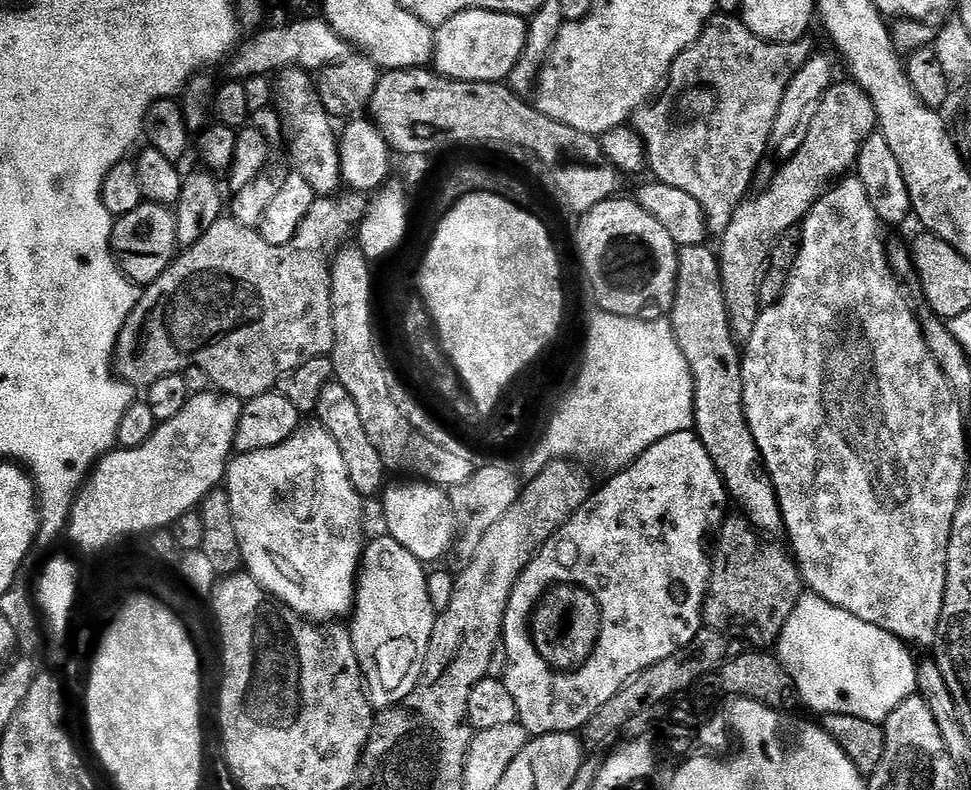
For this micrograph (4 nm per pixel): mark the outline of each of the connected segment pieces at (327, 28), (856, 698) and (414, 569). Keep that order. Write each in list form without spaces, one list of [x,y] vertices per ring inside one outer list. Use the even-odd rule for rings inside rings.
[[[323,18],[296,20],[285,28],[267,28],[251,35],[254,37],[244,44],[240,64],[244,67],[245,77],[267,77],[269,74],[279,73],[286,68],[300,68],[309,74],[319,74],[325,68],[347,60],[350,55],[350,45]]]
[[[801,595],[798,606],[794,606],[794,614],[790,614],[786,621],[774,652],[792,675],[798,696],[819,714],[850,714],[854,718],[866,718],[866,722],[883,725],[899,704],[917,695],[918,660],[908,653],[911,652],[909,645],[878,626],[862,622],[862,618],[854,618],[854,614],[826,602],[821,596]]]
[[[382,534],[377,540],[369,539],[356,577],[356,602],[350,616],[353,620],[350,631],[366,691],[377,709],[387,710],[401,704],[420,685],[437,615],[435,606],[430,602],[425,565],[389,534]]]

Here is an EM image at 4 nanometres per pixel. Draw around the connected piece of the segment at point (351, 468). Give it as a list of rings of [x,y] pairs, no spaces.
[[[333,382],[322,390],[322,398],[318,400],[318,406],[314,413],[315,419],[338,442],[338,450],[342,450],[342,459],[346,462],[346,474],[350,474],[350,482],[354,482],[354,490],[365,498],[371,496],[379,497],[386,488],[384,476],[386,469],[382,462],[382,454],[370,442],[370,434],[366,434],[366,425],[362,423],[362,418],[358,411],[358,406],[351,396],[350,390],[338,382]]]

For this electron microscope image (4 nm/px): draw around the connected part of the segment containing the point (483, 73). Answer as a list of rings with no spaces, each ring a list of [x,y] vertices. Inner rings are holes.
[[[466,10],[462,14],[454,14],[450,22],[435,29],[432,64],[435,71],[447,80],[499,84],[507,81],[514,66],[518,66],[518,58],[522,58],[522,46],[526,46],[527,33],[528,20],[525,17],[486,10]]]

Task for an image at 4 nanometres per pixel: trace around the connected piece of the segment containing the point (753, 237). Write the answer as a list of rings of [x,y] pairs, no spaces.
[[[833,83],[818,106],[818,114],[814,114],[806,142],[783,161],[784,165],[773,174],[768,188],[762,189],[757,196],[749,195],[738,210],[734,210],[730,226],[726,226],[724,235],[718,240],[718,259],[726,310],[737,345],[747,344],[754,334],[754,326],[758,326],[762,311],[760,287],[764,284],[766,265],[772,259],[772,247],[786,230],[803,225],[808,212],[820,201],[829,185],[855,169],[866,138],[870,138],[877,128],[872,99],[857,84]]]

